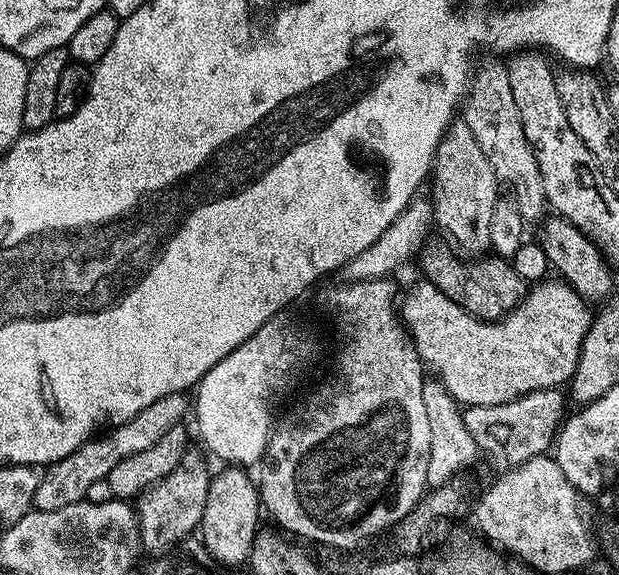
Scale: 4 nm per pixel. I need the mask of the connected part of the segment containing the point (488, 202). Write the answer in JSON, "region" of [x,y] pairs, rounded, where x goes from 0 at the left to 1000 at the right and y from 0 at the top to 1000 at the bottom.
{"region":[[[733,212],[719,226],[708,247],[695,306],[703,395],[719,403],[712,405],[729,419],[738,440],[756,449],[787,440],[795,430],[792,386],[801,350],[811,341],[811,322],[801,310],[798,289],[792,289],[792,275],[779,268],[779,254],[772,254],[766,233],[759,233],[759,219]]]}

